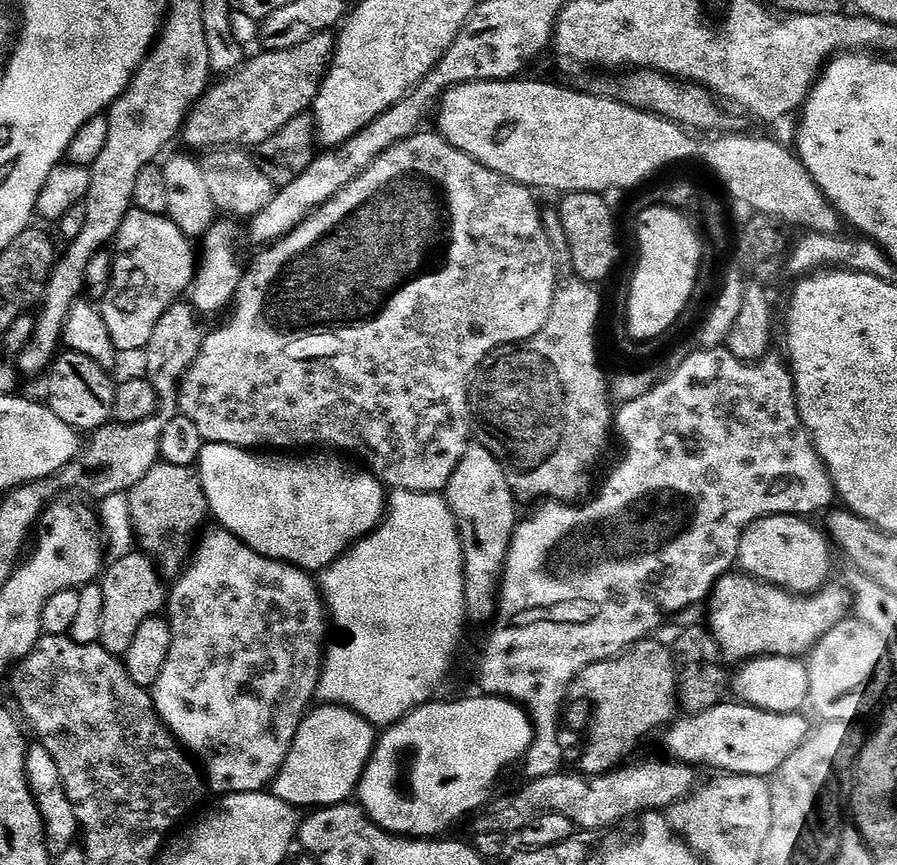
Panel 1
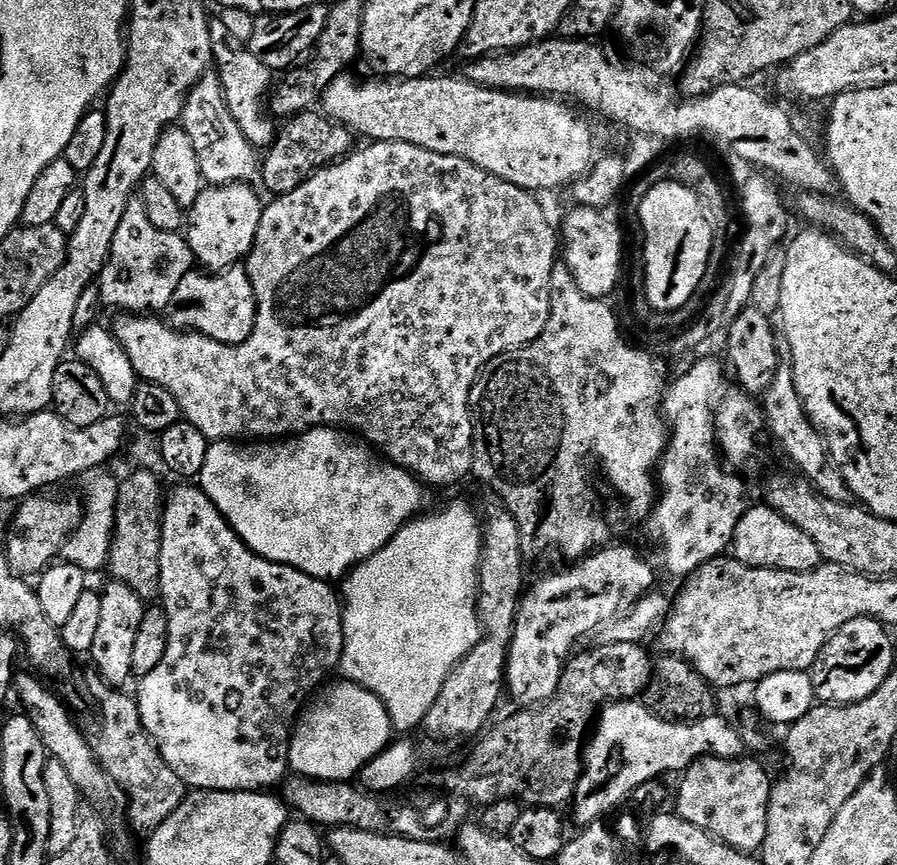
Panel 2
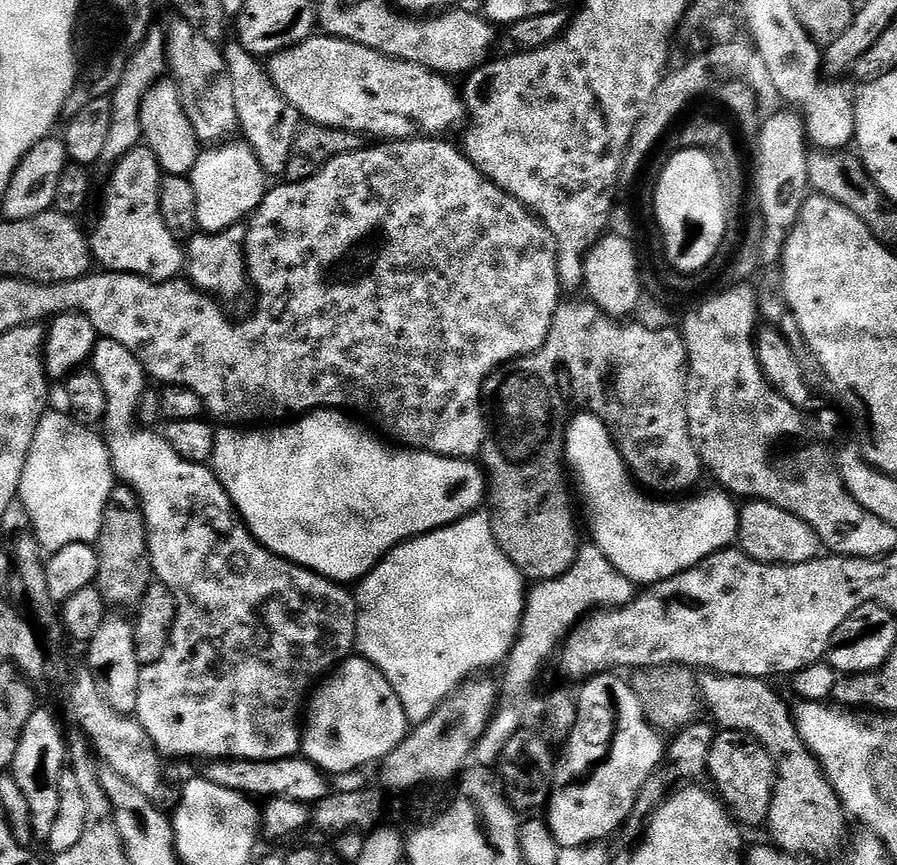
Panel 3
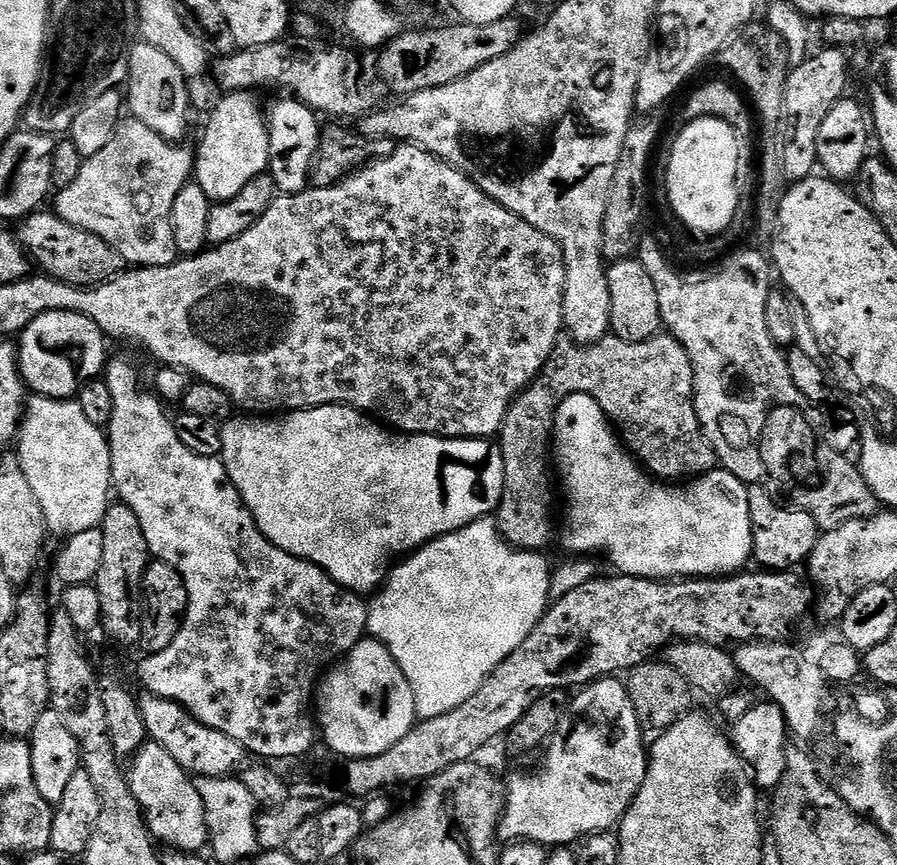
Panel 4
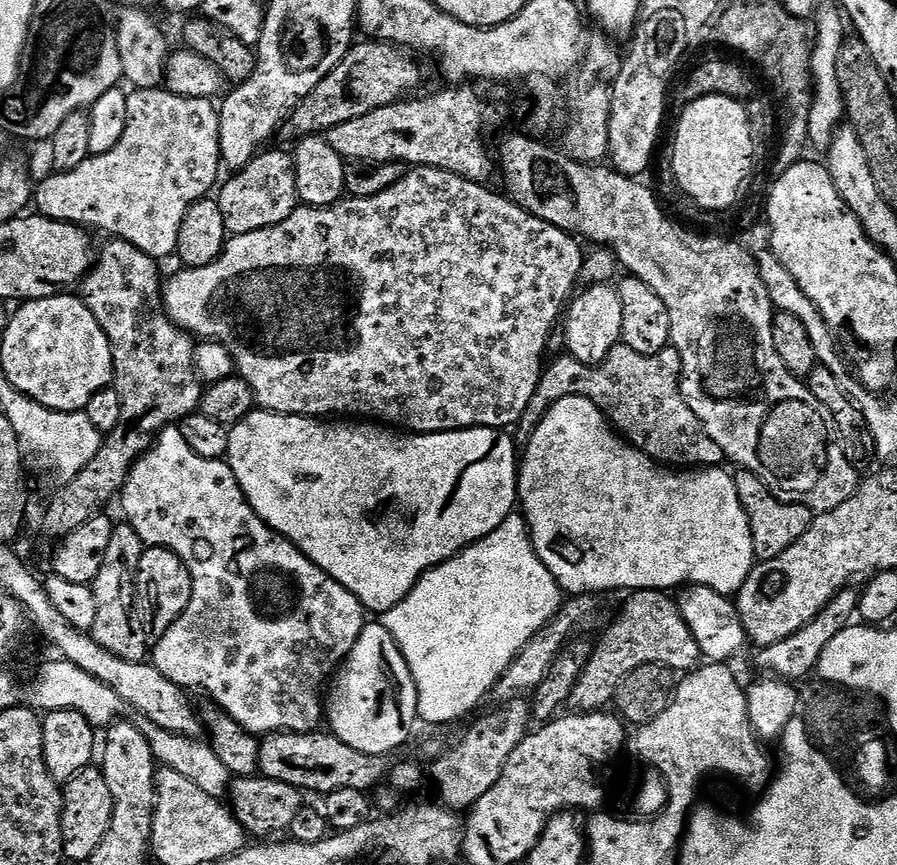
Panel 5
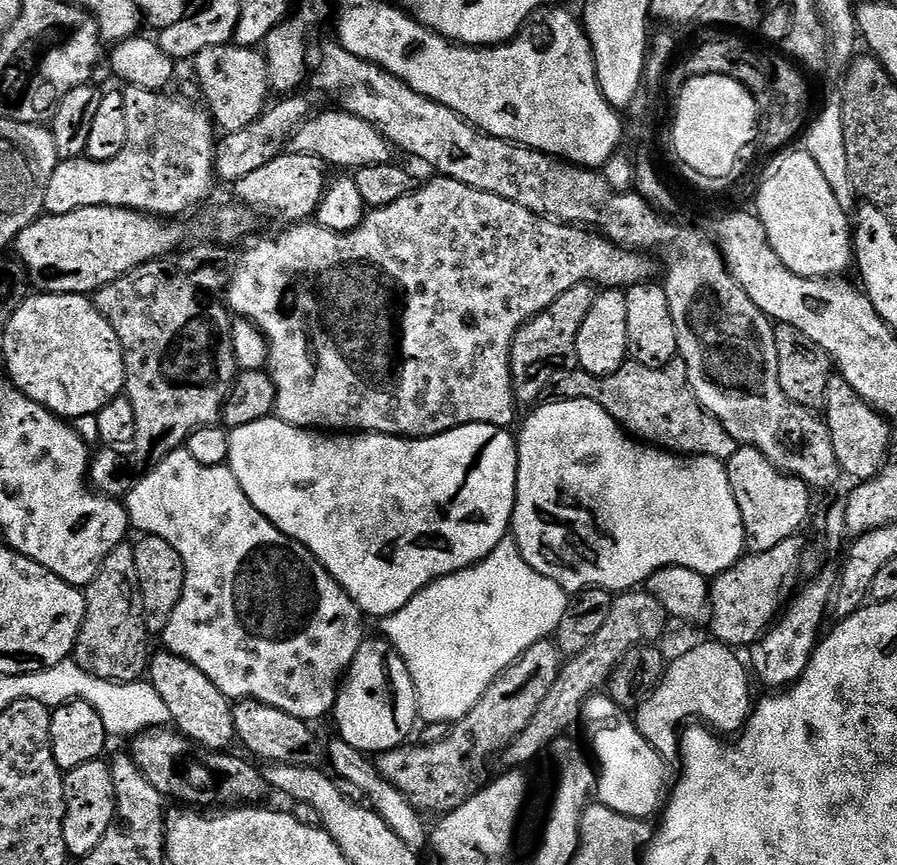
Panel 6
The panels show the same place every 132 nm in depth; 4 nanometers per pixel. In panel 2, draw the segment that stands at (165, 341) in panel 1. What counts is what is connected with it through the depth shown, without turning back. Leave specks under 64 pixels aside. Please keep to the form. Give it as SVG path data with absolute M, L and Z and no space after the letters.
M243 263L223 270L193 270L178 282L171 302L171 327L181 332L198 332L211 340L239 342L247 340L250 317L256 307L254 286Z

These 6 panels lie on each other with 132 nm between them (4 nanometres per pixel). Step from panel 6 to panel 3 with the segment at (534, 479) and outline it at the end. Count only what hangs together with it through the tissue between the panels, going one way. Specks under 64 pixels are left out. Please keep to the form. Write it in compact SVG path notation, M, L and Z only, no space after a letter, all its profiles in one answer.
M590 411L577 413L564 432L562 452L575 491L577 488L584 499L588 528L592 531L590 540L633 584L660 584L737 543L740 508L729 493L715 490L687 498L653 498L638 487L605 424Z

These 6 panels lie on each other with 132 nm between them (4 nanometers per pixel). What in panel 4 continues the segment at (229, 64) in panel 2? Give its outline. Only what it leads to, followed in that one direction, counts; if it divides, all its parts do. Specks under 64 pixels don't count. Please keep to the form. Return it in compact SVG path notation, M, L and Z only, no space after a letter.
M287 98L280 100L266 112L270 134L270 162L268 172L276 183L277 193L293 196L309 187L310 177L320 155L321 117L301 100Z

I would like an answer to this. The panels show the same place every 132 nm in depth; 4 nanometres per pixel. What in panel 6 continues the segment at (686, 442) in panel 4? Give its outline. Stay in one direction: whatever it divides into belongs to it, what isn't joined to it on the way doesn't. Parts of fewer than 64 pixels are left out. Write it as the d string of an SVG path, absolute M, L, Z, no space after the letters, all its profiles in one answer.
M679 358L671 360L669 364L661 368L626 362L614 374L605 376L592 376L589 372L577 370L562 377L554 386L554 392L562 400L598 402L598 406L602 406L602 410L606 410L606 414L610 414L610 418L617 420L629 436L649 446L662 448L681 456L705 456L727 462L738 447L736 440L730 438L730 434L726 434L726 426L722 426L722 422L718 422L718 418L714 418L706 412L696 400L696 396L688 384L684 361Z

